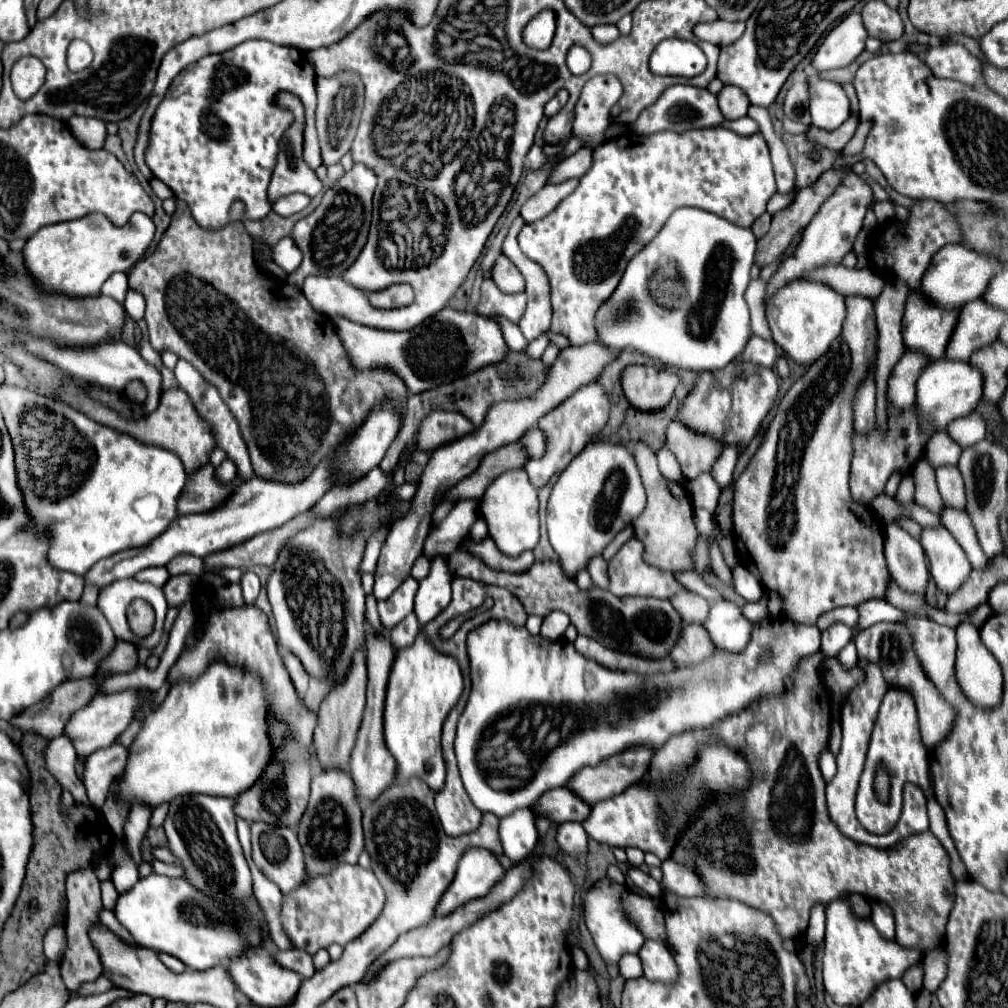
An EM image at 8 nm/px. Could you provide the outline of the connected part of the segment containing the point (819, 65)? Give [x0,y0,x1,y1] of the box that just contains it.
[811,12,867,72]

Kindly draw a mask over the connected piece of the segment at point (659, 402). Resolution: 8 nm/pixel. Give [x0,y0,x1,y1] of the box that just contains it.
[621,366,679,412]

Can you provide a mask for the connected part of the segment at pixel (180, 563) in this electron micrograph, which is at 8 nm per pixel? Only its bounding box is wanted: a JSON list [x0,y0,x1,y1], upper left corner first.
[167,556,203,576]

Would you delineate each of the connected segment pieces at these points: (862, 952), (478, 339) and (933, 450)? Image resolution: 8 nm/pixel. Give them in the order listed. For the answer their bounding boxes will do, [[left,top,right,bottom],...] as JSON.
[[823,900,921,1006],[333,306,509,394],[925,432,961,468]]

